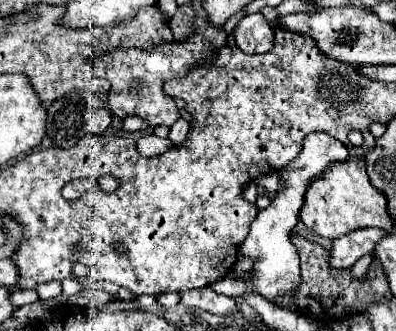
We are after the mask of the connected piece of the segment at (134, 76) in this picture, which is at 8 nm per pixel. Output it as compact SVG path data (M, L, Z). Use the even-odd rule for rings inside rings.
M196 17L194 19L196 33L184 41L170 41L162 43L154 49L108 49L94 61L94 75L108 79L112 83L108 93L108 107L110 111L126 119L130 115L138 115L150 123L150 127L158 125L174 125L180 117L174 99L164 99L162 85L166 79L182 77L182 73L188 73L198 61L206 59L216 51L218 47L224 47L228 41L228 33L222 27L216 27L208 17Z

